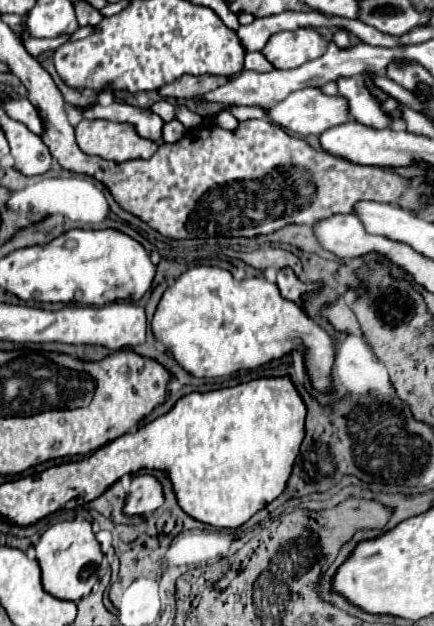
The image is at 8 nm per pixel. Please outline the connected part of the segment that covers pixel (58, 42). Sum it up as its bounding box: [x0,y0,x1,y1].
[23,33,71,55]

